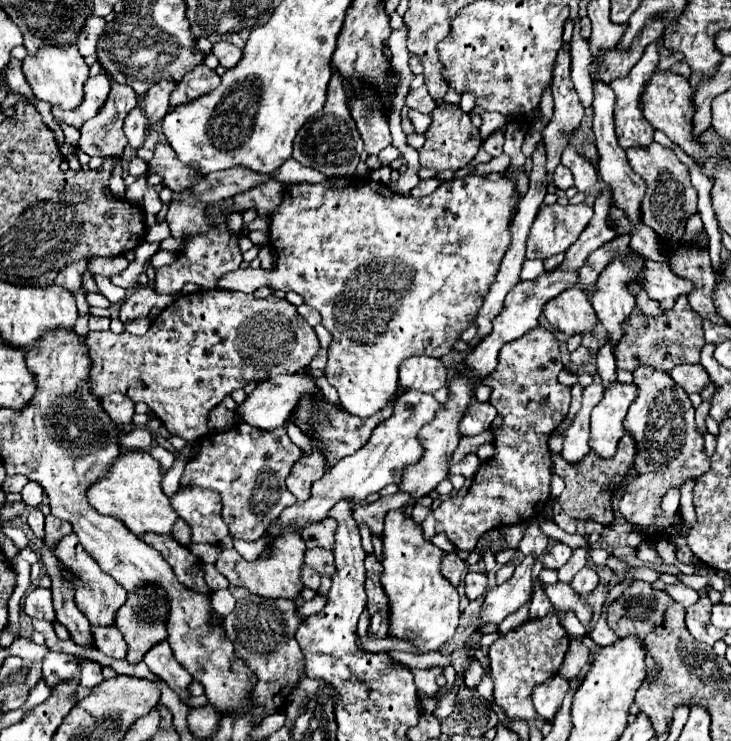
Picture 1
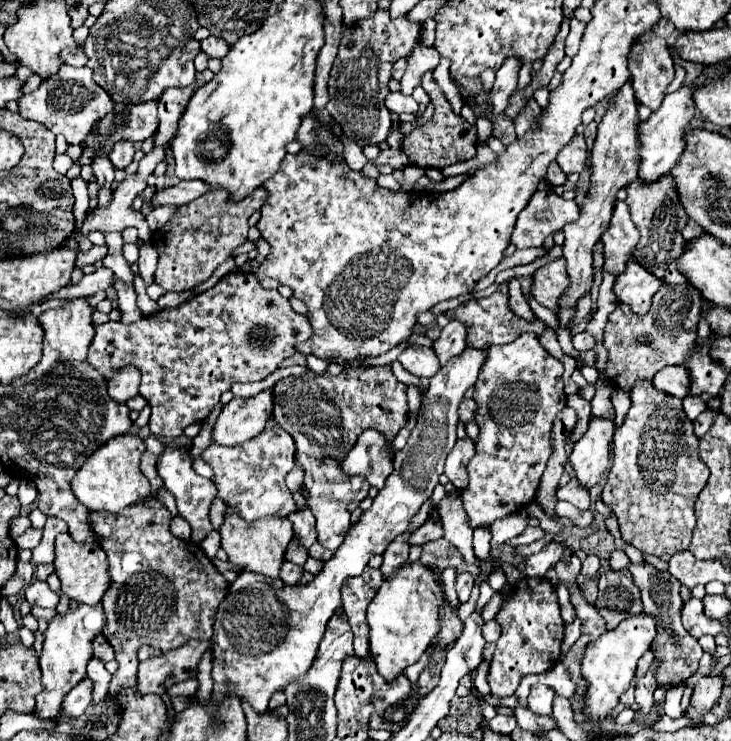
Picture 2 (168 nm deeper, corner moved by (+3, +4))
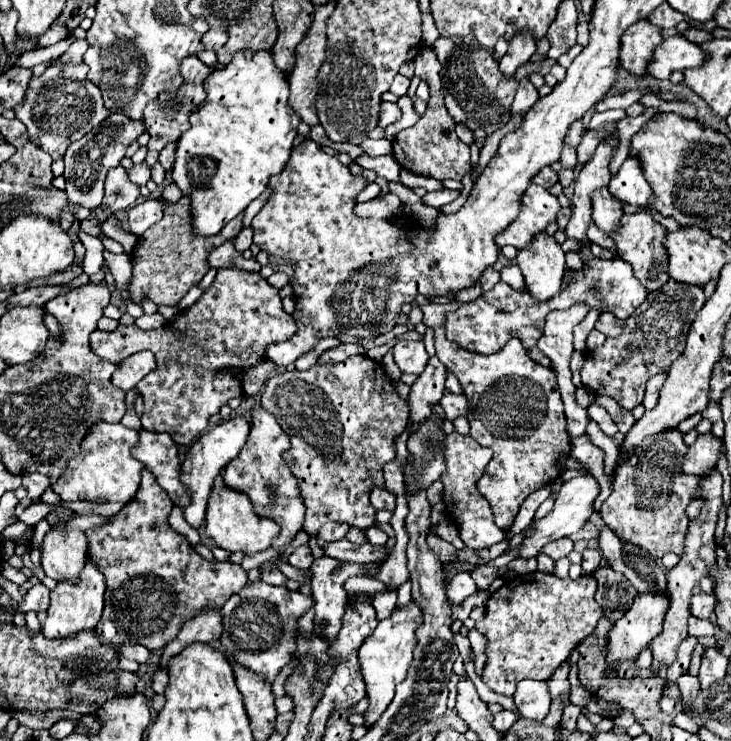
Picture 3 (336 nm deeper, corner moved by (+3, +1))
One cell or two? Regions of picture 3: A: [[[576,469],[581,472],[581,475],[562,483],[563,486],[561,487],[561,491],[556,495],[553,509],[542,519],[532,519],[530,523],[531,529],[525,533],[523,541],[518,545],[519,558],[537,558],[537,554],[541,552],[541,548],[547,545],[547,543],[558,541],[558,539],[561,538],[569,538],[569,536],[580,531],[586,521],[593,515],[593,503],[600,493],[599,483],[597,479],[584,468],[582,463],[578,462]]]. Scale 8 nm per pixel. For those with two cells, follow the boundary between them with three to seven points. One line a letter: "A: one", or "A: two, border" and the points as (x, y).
A: one

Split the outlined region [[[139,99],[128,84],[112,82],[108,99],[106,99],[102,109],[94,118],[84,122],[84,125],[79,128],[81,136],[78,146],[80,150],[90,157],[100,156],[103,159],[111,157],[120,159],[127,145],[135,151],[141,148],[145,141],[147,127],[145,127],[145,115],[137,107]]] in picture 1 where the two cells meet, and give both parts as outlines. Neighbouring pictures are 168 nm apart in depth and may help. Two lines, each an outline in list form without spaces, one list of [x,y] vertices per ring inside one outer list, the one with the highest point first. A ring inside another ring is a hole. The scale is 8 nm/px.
[[[111,83],[111,89],[108,99],[98,114],[91,118],[84,125],[79,128],[80,140],[78,146],[82,152],[88,154],[90,157],[117,158],[120,159],[123,155],[124,148],[127,146],[127,139],[124,134],[124,119],[128,116],[133,108],[137,107],[139,102],[138,95],[132,90],[128,84]]]
[[[139,107],[133,108],[128,113],[128,116],[124,119],[123,129],[127,139],[127,145],[132,150],[136,151],[143,146],[147,127],[145,127],[145,115],[142,114]]]

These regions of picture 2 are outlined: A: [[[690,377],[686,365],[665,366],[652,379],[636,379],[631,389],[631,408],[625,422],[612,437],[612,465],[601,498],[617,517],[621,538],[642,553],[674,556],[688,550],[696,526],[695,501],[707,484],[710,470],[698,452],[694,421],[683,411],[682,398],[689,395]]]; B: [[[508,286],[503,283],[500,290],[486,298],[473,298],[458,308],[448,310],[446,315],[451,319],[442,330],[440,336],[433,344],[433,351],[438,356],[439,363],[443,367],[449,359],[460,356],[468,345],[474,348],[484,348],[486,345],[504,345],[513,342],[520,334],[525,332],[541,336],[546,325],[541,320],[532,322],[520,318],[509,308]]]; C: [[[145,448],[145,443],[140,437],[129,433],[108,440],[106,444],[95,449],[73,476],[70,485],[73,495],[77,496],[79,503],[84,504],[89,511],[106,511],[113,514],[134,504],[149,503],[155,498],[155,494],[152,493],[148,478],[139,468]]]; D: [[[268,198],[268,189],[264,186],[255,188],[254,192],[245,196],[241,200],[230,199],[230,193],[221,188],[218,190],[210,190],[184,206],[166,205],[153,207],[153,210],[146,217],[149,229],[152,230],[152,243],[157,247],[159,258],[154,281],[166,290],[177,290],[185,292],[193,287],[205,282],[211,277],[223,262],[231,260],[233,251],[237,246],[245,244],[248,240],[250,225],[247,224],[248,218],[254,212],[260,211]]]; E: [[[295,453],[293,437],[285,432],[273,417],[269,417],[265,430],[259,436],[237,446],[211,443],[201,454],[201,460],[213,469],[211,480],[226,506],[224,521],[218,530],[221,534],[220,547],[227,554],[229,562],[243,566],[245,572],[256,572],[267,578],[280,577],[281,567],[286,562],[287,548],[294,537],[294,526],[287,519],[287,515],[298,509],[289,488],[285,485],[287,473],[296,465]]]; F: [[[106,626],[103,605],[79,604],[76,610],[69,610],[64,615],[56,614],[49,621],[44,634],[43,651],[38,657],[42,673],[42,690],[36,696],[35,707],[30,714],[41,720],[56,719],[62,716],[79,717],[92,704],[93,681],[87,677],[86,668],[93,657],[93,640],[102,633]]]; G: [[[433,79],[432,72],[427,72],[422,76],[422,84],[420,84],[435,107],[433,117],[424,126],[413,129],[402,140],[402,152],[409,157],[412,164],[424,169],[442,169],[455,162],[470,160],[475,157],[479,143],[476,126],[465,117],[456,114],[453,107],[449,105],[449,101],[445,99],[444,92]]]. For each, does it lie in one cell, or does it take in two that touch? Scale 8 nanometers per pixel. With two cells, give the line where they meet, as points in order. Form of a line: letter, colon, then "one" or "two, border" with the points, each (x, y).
A: two, border (652, 379), (653, 385), (658, 390), (681, 398)
B: two, border (451, 319), (464, 321), (468, 325), (466, 331), (467, 345)
C: one
D: two, border (178, 207), (174, 214), (152, 233)
E: two, border (226, 509), (236, 511), (248, 524), (266, 516), (286, 519)
F: two, border (86, 677), (64, 697), (61, 704), (62, 714)
G: one

